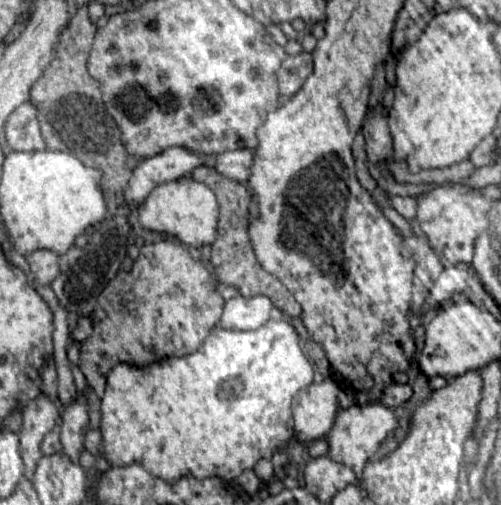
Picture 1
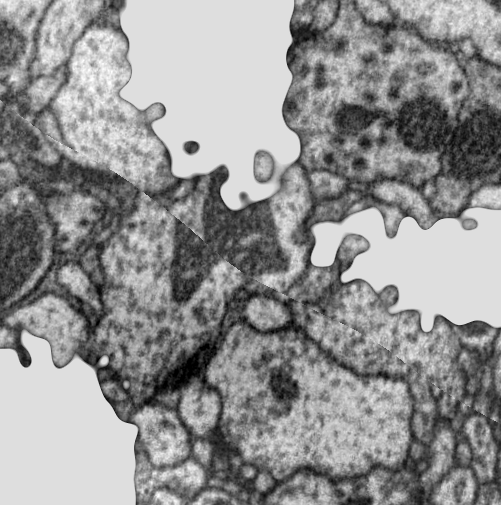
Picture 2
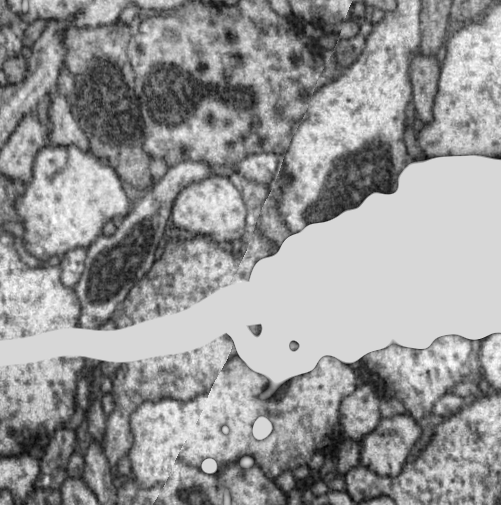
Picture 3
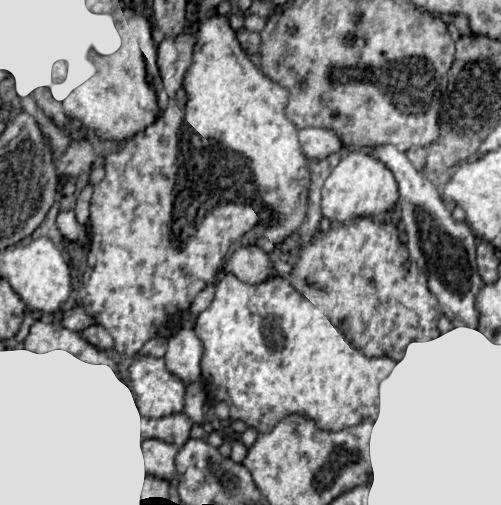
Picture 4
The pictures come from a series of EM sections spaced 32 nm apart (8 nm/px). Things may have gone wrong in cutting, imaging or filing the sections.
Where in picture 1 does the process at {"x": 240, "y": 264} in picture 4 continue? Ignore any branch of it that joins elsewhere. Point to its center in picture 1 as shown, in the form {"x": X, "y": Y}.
{"x": 244, "y": 314}

